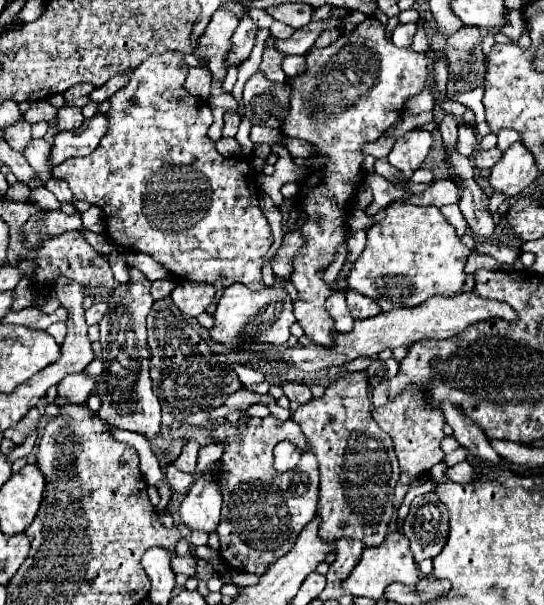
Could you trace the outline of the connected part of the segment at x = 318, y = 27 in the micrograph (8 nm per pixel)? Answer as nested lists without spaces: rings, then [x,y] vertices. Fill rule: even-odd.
[[[327,19],[327,21],[319,21],[319,23],[311,21],[305,27],[297,29],[289,39],[271,37],[273,47],[277,47],[277,51],[281,51],[285,55],[305,55],[313,47],[315,39],[321,35],[321,31],[325,27],[329,29],[329,27],[337,27],[337,25],[341,25],[341,21],[337,21],[337,19]]]

